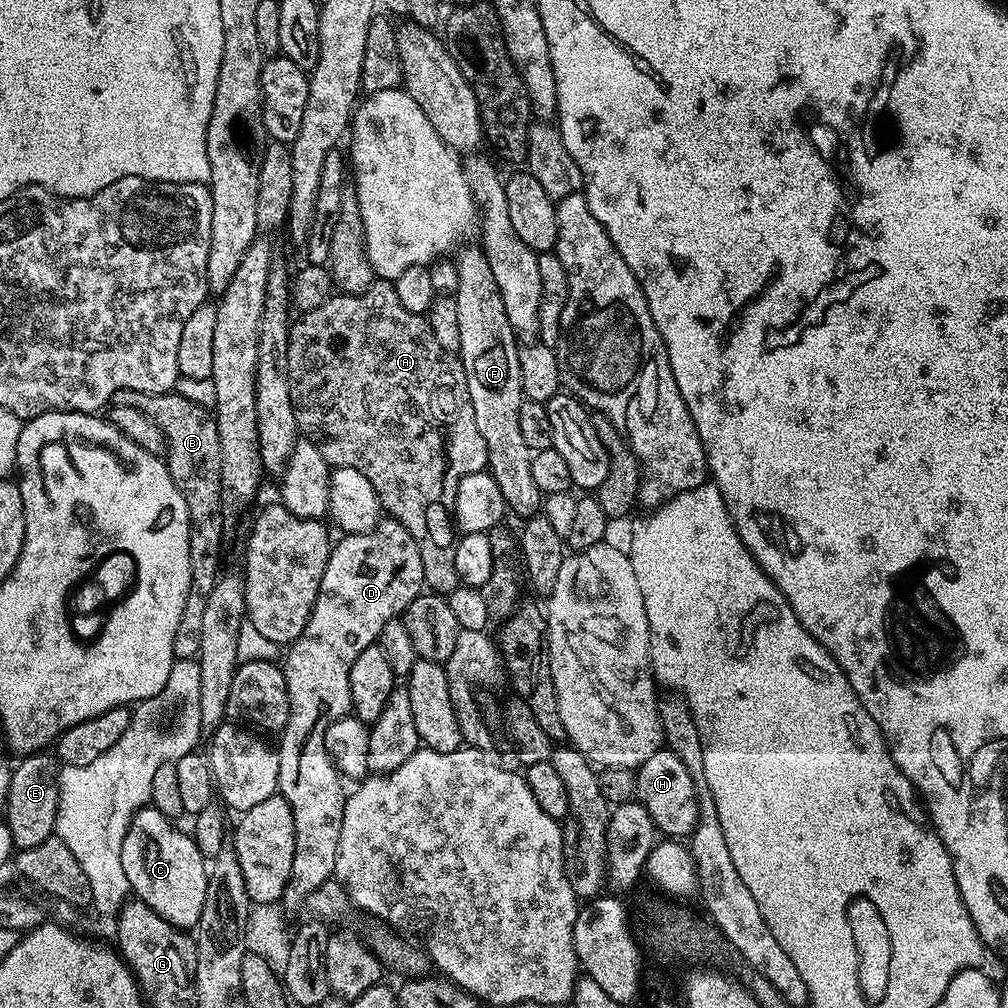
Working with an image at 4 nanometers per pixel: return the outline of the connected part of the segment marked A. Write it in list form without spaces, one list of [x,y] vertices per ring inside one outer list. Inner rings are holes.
[[[377,279],[362,294],[333,294],[329,296],[322,306],[314,310],[303,313],[299,317],[301,320],[293,319],[288,330],[288,381],[290,382],[290,398],[292,399],[292,409],[296,415],[296,427],[299,435],[308,440],[326,458],[326,462],[332,468],[353,468],[358,470],[374,486],[377,496],[380,498],[383,511],[391,519],[398,521],[414,538],[414,542],[420,551],[422,558],[422,574],[425,585],[433,593],[447,594],[453,592],[455,588],[461,587],[458,578],[458,566],[454,566],[454,547],[439,544],[432,537],[432,528],[428,525],[428,511],[435,504],[451,501],[456,495],[456,487],[466,474],[483,472],[488,466],[488,451],[486,442],[482,442],[482,434],[478,434],[478,422],[474,422],[474,406],[470,402],[470,390],[466,382],[466,370],[462,366],[459,355],[454,352],[442,350],[438,338],[430,330],[427,319],[424,316],[414,314],[398,302],[398,294],[393,281]]]

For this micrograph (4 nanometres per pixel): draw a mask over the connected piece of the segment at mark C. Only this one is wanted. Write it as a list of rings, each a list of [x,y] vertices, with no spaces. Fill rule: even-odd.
[[[145,806],[132,815],[126,838],[122,842],[122,870],[126,870],[128,887],[150,910],[176,928],[195,929],[206,902],[209,869],[206,858],[187,831],[172,828],[173,821],[157,808]]]

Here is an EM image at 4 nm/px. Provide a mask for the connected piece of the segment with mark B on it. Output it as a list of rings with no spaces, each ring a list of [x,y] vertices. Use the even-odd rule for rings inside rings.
[[[118,390],[114,397],[115,403],[125,404],[126,406],[134,406],[138,410],[142,410],[142,414],[146,414],[156,425],[162,430],[164,440],[168,444],[168,451],[166,453],[166,463],[168,466],[168,473],[170,478],[174,478],[174,486],[182,494],[182,498],[186,498],[186,510],[188,511],[188,524],[192,528],[190,530],[190,570],[192,571],[192,586],[190,594],[186,598],[186,610],[182,610],[182,622],[178,622],[178,630],[174,630],[174,657],[176,660],[190,660],[197,655],[199,650],[200,631],[202,630],[202,614],[203,608],[207,604],[207,598],[212,587],[216,584],[216,579],[221,573],[220,568],[220,538],[224,534],[224,516],[220,513],[222,509],[222,497],[220,495],[220,443],[218,442],[218,426],[216,425],[215,415],[209,409],[198,406],[194,402],[190,402],[190,398],[182,398],[175,390],[171,392],[156,392],[152,396],[145,392],[138,390]]]

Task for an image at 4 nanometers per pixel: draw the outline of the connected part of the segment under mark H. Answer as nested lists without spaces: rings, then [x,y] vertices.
[[[662,746],[646,762],[635,769],[636,795],[635,799],[646,806],[646,814],[654,818],[657,833],[668,838],[688,838],[696,828],[700,817],[700,807],[696,797],[696,784],[692,781],[690,770],[682,766],[682,758],[674,754],[666,746]]]

